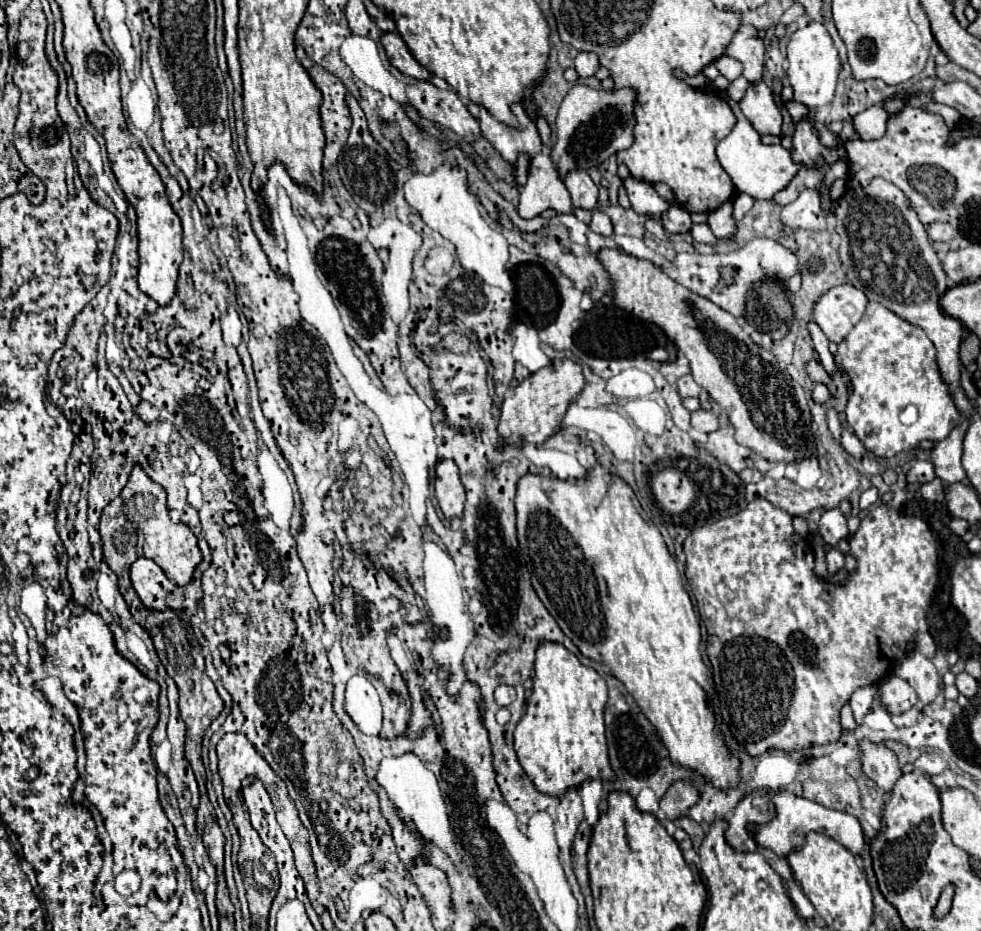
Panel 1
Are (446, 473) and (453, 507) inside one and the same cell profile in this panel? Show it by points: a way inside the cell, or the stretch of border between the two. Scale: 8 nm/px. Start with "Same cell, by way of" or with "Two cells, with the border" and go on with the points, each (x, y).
Same cell, by way of (450, 491)

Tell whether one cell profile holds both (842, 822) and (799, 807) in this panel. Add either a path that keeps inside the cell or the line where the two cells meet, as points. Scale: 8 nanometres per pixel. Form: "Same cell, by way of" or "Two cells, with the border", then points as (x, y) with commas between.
Same cell, by way of (821, 816)

